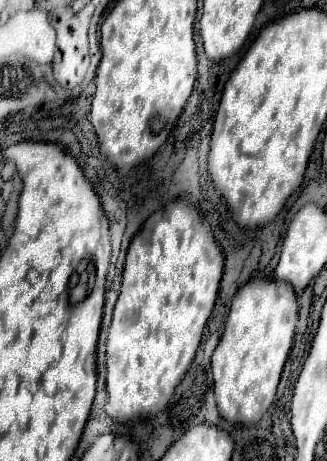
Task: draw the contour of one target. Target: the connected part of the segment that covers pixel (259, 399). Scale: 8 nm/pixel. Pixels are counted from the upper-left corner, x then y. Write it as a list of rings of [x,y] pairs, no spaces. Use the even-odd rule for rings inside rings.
[[[253,279],[243,285],[231,301],[223,337],[213,351],[213,391],[217,411],[223,419],[241,425],[259,423],[271,407],[283,365],[293,347],[295,323],[299,317],[297,295],[283,281]]]

